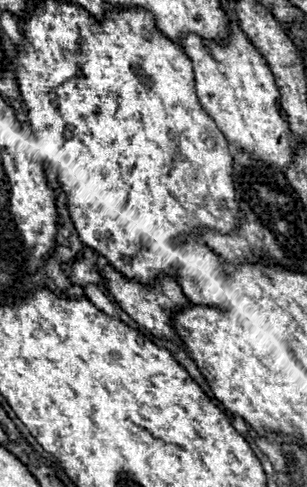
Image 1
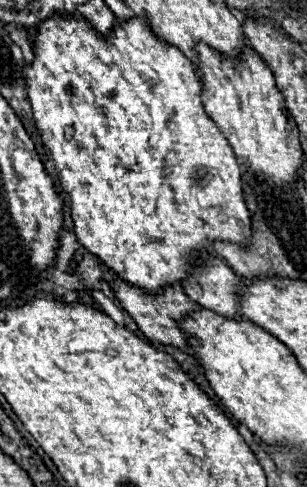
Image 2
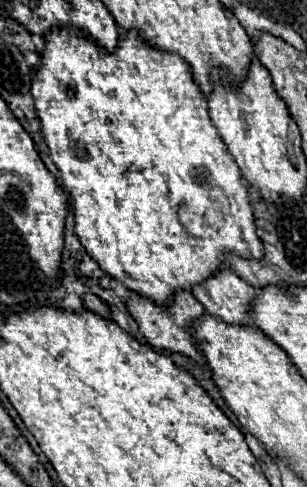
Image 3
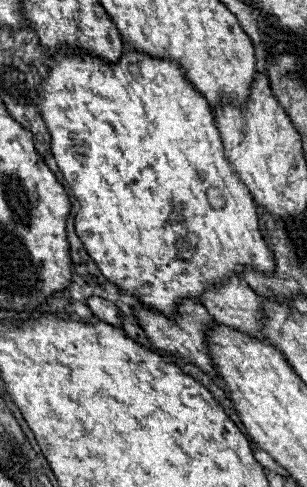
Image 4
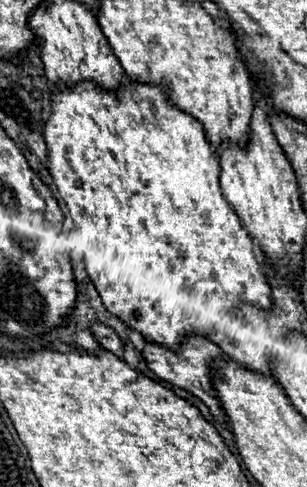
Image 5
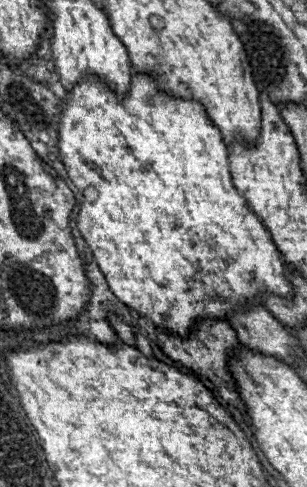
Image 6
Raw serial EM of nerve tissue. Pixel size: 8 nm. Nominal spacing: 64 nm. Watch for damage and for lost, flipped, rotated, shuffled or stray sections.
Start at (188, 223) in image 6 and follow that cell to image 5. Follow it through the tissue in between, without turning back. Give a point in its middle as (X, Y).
(163, 251)

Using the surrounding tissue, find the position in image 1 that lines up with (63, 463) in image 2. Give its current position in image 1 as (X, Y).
(66, 465)

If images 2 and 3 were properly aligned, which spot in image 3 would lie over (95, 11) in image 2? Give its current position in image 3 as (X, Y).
(95, 11)

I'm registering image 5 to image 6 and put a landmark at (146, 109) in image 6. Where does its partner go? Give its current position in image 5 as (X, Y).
(141, 128)

